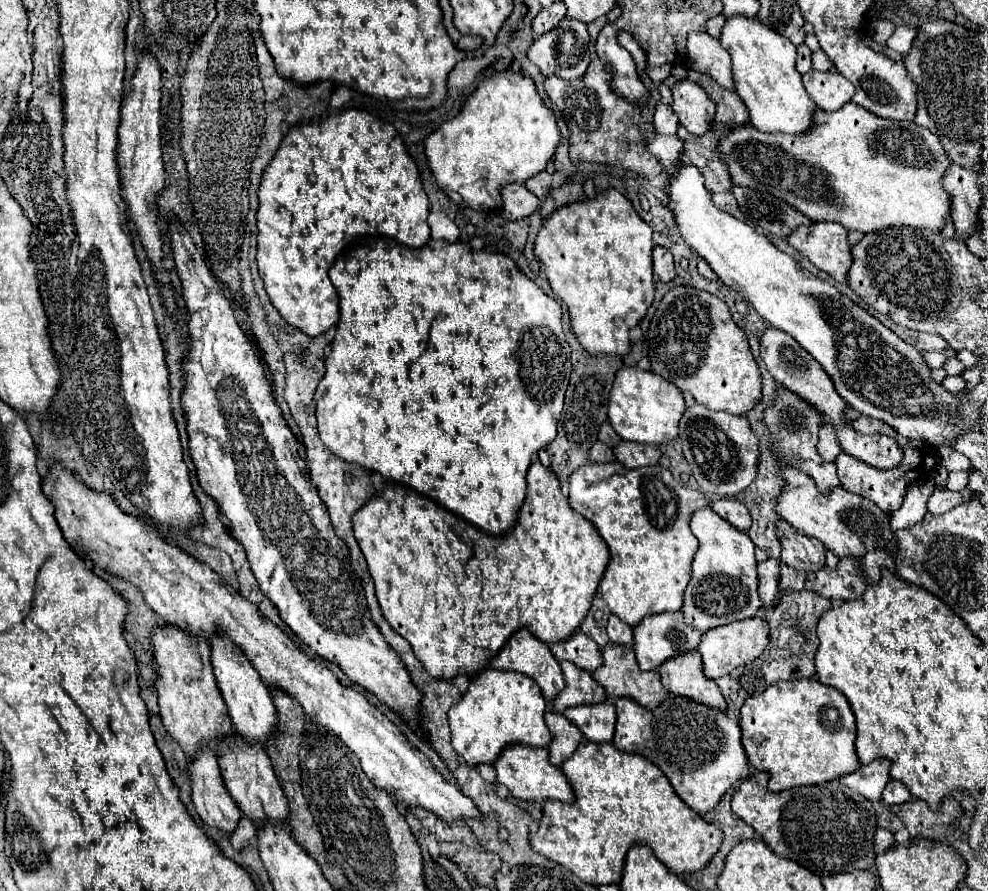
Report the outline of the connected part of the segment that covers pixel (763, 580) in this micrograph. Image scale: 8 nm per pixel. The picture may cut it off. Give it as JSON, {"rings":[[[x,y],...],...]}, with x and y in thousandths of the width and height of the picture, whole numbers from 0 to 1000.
{"rings":[[[781,626],[767,633],[767,667],[771,671],[771,682],[775,685],[783,682],[783,676],[787,669],[787,651],[789,651],[787,633],[789,631]]]}

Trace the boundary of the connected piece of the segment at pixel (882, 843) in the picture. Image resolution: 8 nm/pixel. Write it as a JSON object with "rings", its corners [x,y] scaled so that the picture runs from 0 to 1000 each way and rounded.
{"rings":[[[889,929],[887,936],[885,936],[885,952],[887,952],[887,956],[899,954],[903,947],[905,947],[903,934],[899,934],[897,929]]]}

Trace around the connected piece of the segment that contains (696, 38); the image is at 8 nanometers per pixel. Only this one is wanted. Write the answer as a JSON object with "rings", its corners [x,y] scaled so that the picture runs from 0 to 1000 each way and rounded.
{"rings":[[[698,36],[694,56],[696,70],[702,79],[717,83],[729,97],[743,101],[739,81],[739,61],[731,54],[729,45],[721,43],[717,36]]]}

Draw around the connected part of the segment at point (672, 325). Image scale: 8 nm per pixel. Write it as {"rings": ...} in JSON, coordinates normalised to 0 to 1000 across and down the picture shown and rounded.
{"rings":[[[700,321],[678,323],[678,328],[668,337],[664,355],[658,359],[652,382],[652,397],[656,400],[662,420],[678,426],[686,438],[698,440],[704,451],[715,453],[719,460],[733,460],[743,467],[753,467],[769,447],[769,418],[759,397],[753,373],[743,364],[737,343],[713,325]]]}

